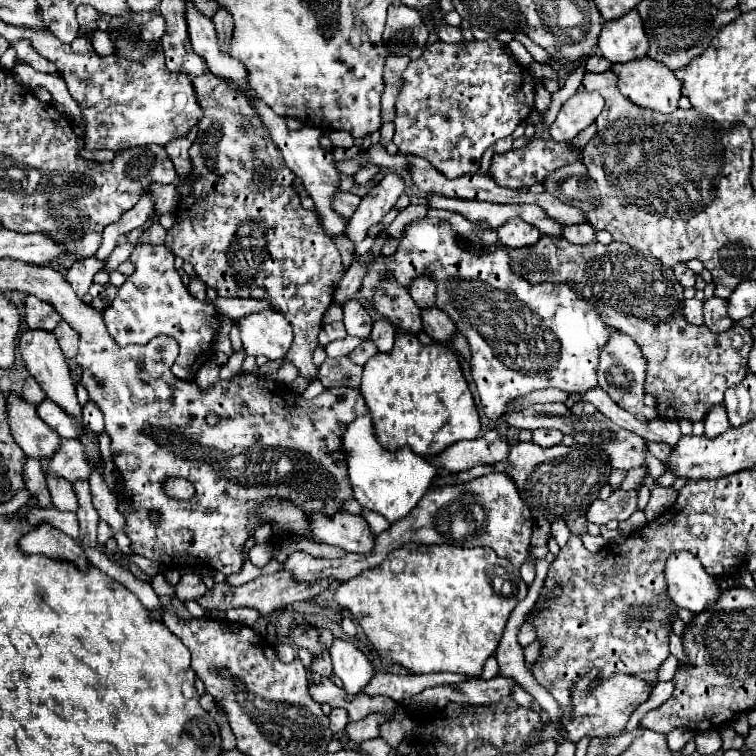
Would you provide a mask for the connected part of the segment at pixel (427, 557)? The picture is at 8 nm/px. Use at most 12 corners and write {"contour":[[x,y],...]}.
{"contour":[[396,549],[341,583],[387,663],[481,679],[519,569]]}

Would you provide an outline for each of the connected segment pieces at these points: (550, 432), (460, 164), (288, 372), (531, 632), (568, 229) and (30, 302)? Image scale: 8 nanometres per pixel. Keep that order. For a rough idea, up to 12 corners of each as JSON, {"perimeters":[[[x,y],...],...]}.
{"perimeters":[[[535,429],[533,443],[553,447],[563,441],[559,429]],[[437,41],[403,73],[399,151],[445,177],[533,111],[499,41]],[[289,361],[279,369],[277,381],[291,385],[297,371]],[[525,621],[519,643],[526,648],[535,640],[535,628]],[[589,223],[565,225],[561,235],[575,245],[595,241]],[[29,295],[25,323],[29,329],[53,331],[61,315]]]}

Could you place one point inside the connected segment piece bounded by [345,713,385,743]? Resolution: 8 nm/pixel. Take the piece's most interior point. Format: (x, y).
(368, 728)

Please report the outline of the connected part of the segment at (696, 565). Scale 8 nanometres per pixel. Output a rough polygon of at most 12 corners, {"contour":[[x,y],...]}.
{"contour":[[691,553],[667,559],[669,597],[695,615],[721,597]]}

